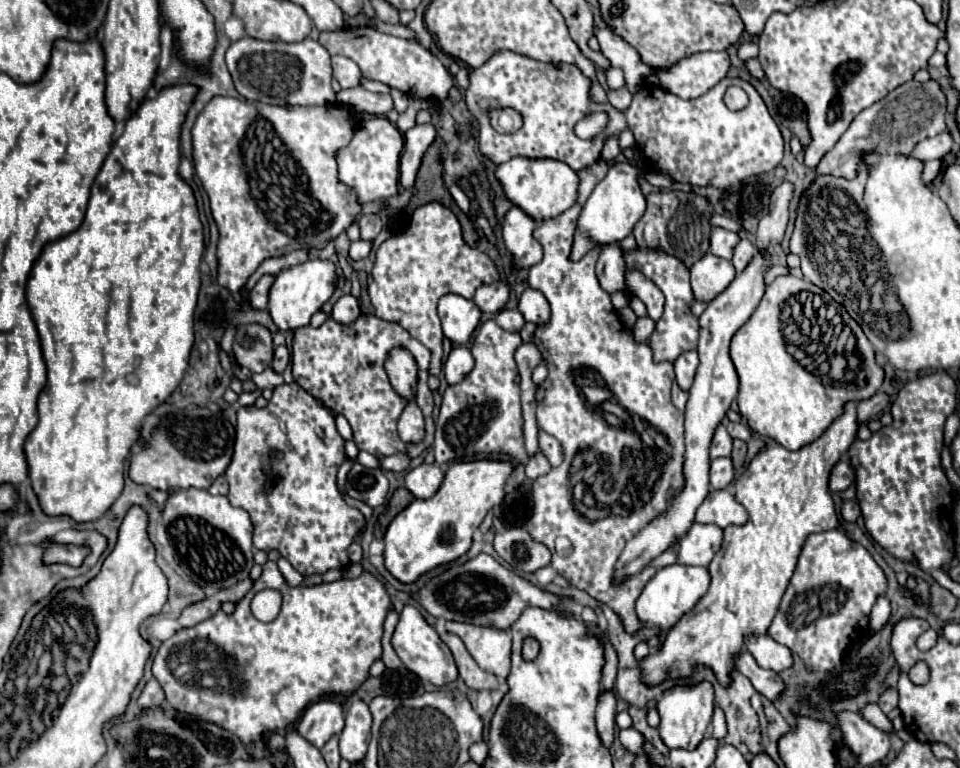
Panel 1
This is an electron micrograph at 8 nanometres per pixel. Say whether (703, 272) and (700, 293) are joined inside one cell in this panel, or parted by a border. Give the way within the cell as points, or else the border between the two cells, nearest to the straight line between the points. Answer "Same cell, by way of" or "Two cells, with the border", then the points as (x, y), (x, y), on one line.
Same cell, by way of (699, 283)

